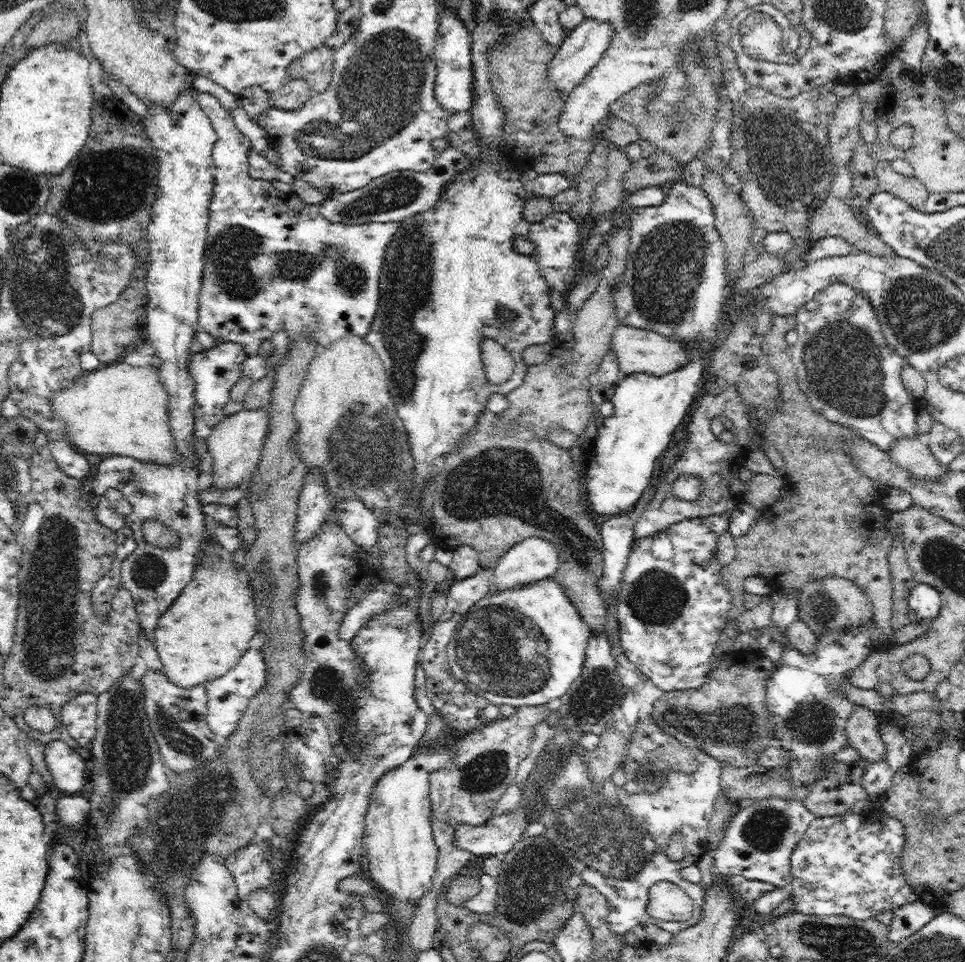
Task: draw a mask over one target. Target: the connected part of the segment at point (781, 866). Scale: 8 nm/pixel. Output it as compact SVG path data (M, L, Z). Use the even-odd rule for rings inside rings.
M769 797L762 800L749 802L748 806L734 806L734 815L722 832L720 845L711 852L714 858L712 871L721 876L731 877L740 874L748 880L761 880L769 882L775 887L787 888L792 880L791 857L794 848L799 844L802 835L808 831L810 824L815 820L814 815L806 809L802 800L780 799Z

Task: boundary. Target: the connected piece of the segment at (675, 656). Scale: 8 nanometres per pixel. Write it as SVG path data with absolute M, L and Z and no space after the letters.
M730 511L719 514L710 515L702 518L691 518L688 520L681 520L679 523L672 524L663 531L657 532L652 536L652 539L636 539L631 546L629 552L628 562L626 568L623 570L623 580L620 592L617 596L616 604L616 616L618 619L618 637L620 637L620 647L632 667L639 672L645 674L645 676L652 680L652 682L663 690L663 692L680 691L688 689L700 688L706 678L708 678L711 668L711 656L715 651L719 636L725 627L728 620L729 612L733 605L732 593L728 591L728 583L722 576L723 565L718 560L716 549L717 542L720 535L724 535L728 531L730 526Z

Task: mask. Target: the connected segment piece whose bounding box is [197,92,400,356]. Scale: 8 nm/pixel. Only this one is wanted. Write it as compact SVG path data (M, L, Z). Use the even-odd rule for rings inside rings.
M208 92L198 93L197 103L209 116L212 128L215 128L217 141L212 149L212 158L216 165L215 185L209 209L210 218L207 228L207 241L204 250L204 268L199 295L199 319L197 327L204 330L217 341L232 342L242 344L245 351L250 355L258 355L258 348L262 342L271 340L280 330L284 330L291 341L298 339L316 340L319 349L328 347L332 342L348 336L348 334L360 336L362 338L369 334L375 313L379 306L380 287L379 276L384 264L384 252L400 232L398 222L368 222L364 224L348 224L346 222L330 222L319 211L318 204L307 204L298 198L295 193L283 193L272 186L272 181L263 179L253 179L249 175L250 165L248 164L248 150L250 149L250 139L240 133L234 125L232 114L220 104L220 101Z

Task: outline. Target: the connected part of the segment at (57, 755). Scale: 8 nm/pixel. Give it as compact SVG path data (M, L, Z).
M50 740L45 744L45 761L52 773L52 788L58 794L64 792L79 792L89 782L84 777L86 774L86 760L74 751L63 740Z

